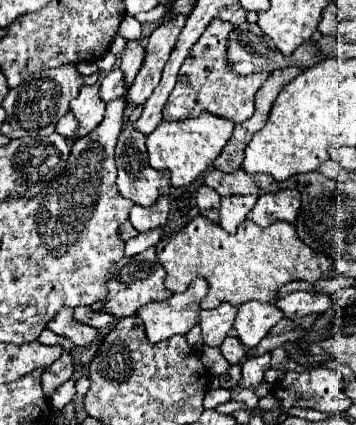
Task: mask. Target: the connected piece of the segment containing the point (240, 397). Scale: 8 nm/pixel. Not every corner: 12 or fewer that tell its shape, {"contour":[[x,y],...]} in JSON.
{"contour":[[232,389],[231,399],[256,408],[259,398],[250,389]]}

